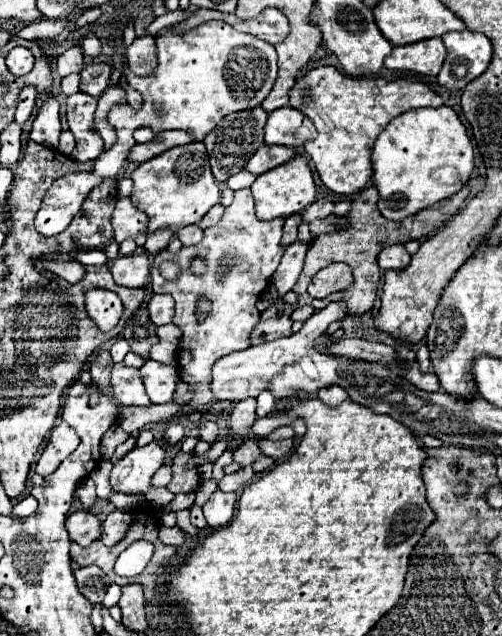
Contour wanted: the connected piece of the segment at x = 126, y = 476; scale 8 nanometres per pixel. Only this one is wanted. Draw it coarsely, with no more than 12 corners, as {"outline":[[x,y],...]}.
{"outline":[[162,439],[134,447],[110,475],[118,493],[142,493],[168,505],[168,489],[150,487],[166,463]]}

